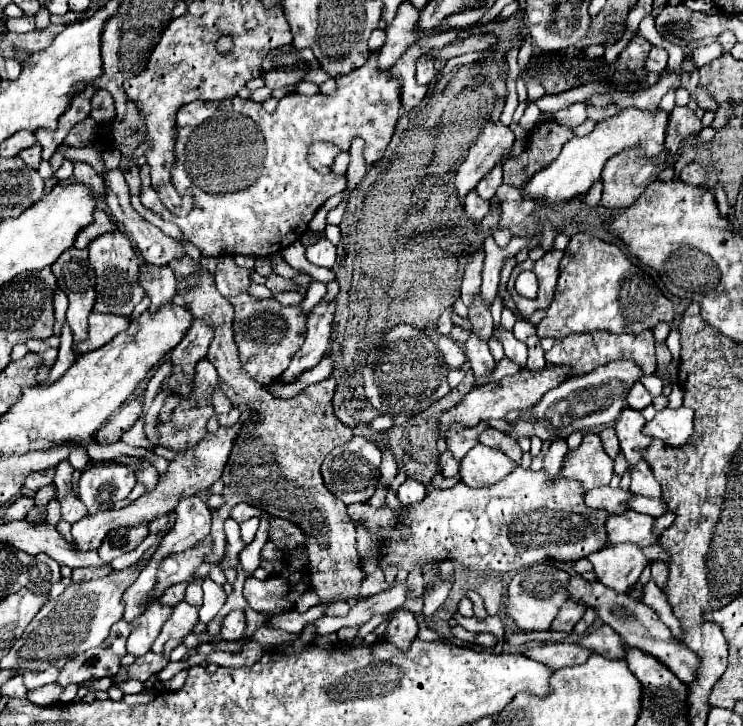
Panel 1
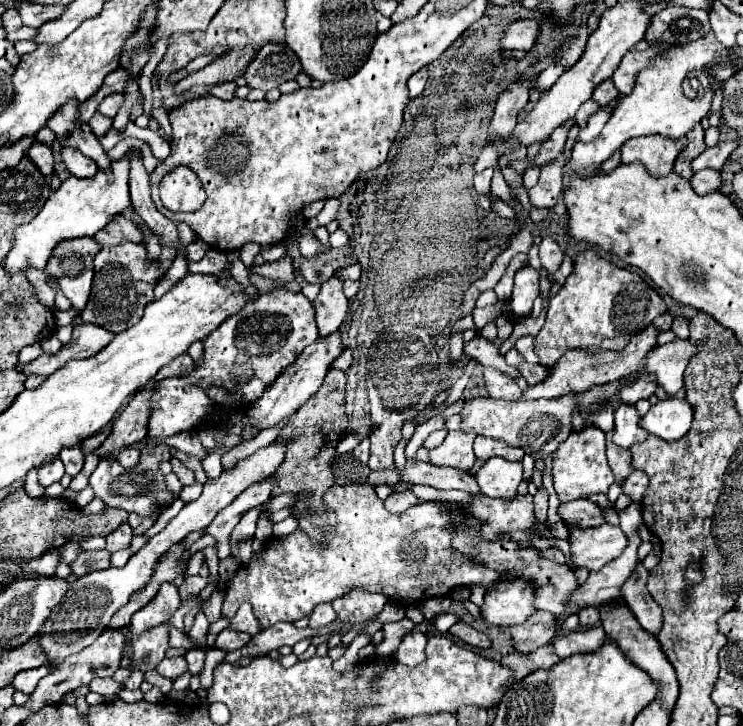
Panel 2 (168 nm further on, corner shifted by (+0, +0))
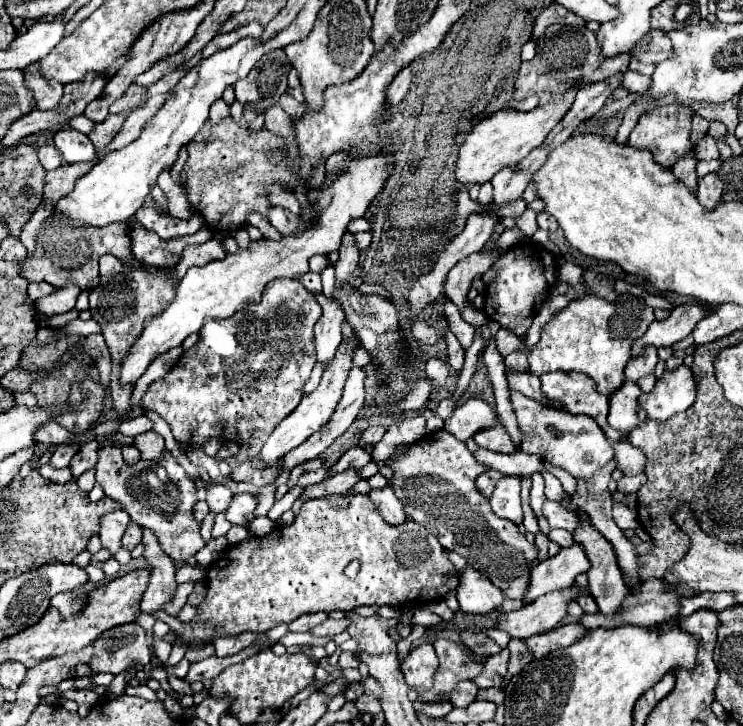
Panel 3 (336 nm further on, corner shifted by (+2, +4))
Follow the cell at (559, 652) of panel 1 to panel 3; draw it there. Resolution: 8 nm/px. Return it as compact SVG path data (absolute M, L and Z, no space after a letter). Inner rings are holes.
M502 649L498 655L488 657L486 663L484 663L484 671L474 679L474 683L480 689L488 689L488 687L502 689L502 681L506 677L508 661L510 661L510 651L508 649Z

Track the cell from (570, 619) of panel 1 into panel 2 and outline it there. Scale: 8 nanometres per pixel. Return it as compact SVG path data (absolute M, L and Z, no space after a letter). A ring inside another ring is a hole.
M536 611L532 613L530 621L510 627L515 650L522 654L529 654L541 646L548 645L550 639L556 635L554 621L556 617L552 613Z

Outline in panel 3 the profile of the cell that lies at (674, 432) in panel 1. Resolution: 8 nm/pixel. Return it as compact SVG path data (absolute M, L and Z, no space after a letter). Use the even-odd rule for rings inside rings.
M688 367L666 371L654 389L640 397L640 407L648 413L648 419L666 421L674 413L682 413L692 407L696 399L696 381Z

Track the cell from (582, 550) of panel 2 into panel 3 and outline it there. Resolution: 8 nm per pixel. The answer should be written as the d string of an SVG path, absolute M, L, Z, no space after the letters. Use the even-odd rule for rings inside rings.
M574 541L570 547L560 549L558 555L540 561L532 569L530 575L532 581L530 581L528 595L524 597L524 603L534 601L538 595L546 595L550 591L570 587L576 575L586 573L588 569L590 569L590 561L588 555L584 553L584 547Z

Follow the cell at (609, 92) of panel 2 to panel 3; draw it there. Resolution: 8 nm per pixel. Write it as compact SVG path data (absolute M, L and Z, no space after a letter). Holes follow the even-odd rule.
M628 71L624 75L624 81L622 81L622 87L632 91L632 93L644 93L648 89L648 85L650 85L650 77L644 77L636 71Z

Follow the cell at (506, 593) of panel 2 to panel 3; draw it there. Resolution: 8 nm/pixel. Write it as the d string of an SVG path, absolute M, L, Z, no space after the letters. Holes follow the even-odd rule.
M466 567L460 575L458 585L458 603L464 613L474 615L488 615L490 611L498 609L504 603L504 591L496 587L488 577L476 573L476 569Z

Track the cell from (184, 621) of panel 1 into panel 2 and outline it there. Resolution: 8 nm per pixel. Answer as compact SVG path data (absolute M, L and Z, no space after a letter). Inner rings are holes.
M170 623L158 625L140 635L124 637L122 657L130 659L130 671L152 671L164 659L164 651L168 649L168 627Z

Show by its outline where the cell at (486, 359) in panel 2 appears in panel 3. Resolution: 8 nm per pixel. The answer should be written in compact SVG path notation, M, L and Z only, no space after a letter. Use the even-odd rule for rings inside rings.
M510 369L510 371L506 371L506 379L508 379L510 389L516 389L516 391L520 391L520 393L536 399L536 401L544 401L544 399L546 399L546 397L542 395L542 391L540 391L540 381L538 381L538 377L532 375L530 371L520 373L520 371L512 371L512 369Z

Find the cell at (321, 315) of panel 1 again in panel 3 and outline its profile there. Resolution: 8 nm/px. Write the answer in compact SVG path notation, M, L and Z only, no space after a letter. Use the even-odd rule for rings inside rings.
M344 233L342 237L342 245L340 245L340 257L338 261L334 263L334 269L336 269L336 283L338 285L344 285L350 281L350 275L354 273L356 265L358 265L358 259L360 259L360 253L354 245L354 237L352 233Z

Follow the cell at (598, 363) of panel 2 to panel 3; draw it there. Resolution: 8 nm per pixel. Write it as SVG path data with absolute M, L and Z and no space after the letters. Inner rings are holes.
M680 305L676 307L664 321L654 321L644 337L638 337L632 343L632 357L638 357L648 345L654 345L656 349L660 347L670 347L678 343L680 339L688 337L696 323L706 317L706 311L698 305Z

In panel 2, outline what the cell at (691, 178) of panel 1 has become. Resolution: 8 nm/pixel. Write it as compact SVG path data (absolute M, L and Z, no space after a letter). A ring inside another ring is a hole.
M704 169L704 171L696 171L694 177L690 179L692 183L692 189L698 193L698 195L708 195L712 191L718 191L722 181L720 181L720 171L716 169Z

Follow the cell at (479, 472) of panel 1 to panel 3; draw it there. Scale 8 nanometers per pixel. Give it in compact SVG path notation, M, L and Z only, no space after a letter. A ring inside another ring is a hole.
M504 475L504 477L496 483L496 489L492 491L490 505L492 505L492 511L494 511L498 517L508 519L508 521L512 521L512 523L520 523L520 521L522 521L520 477L516 477L516 475Z

